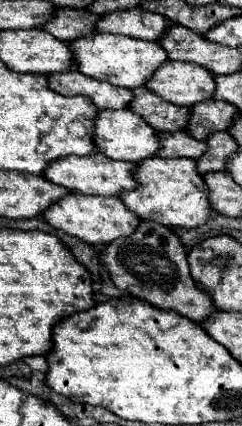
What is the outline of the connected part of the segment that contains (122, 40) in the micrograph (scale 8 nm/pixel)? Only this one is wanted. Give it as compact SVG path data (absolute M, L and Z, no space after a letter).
M97 33L89 35L89 39L77 39L71 43L71 47L77 51L77 63L81 63L79 71L99 79L107 81L111 85L135 89L147 85L147 81L153 77L157 67L167 61L165 49L157 41L143 41L143 39L133 39L127 35L111 35L111 33Z

